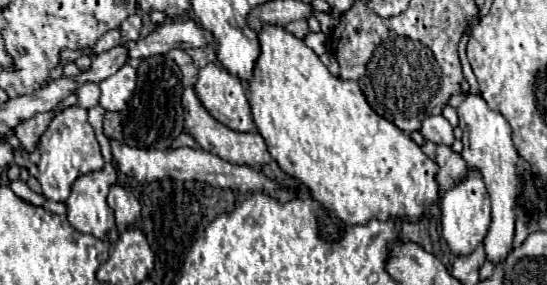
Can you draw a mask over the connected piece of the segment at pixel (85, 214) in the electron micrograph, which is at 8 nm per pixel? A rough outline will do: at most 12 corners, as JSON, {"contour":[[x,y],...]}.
{"contour":[[112,156],[80,176],[66,200],[68,222],[114,244],[118,230],[106,204],[116,182]]}

